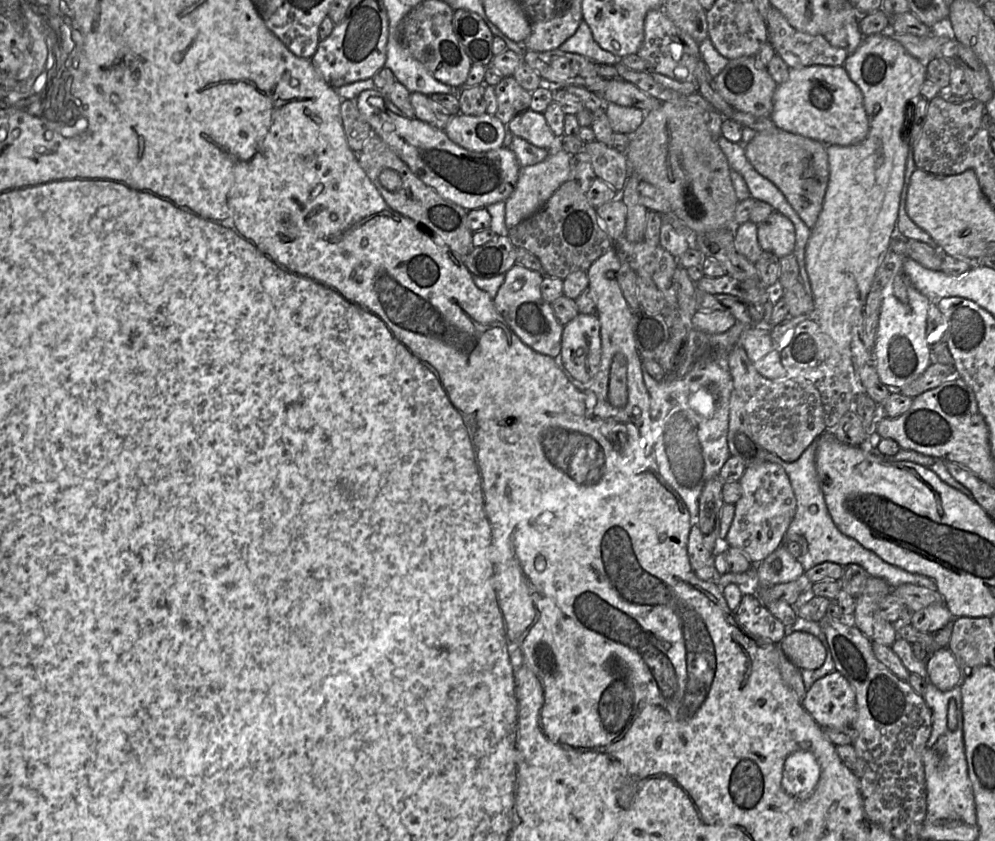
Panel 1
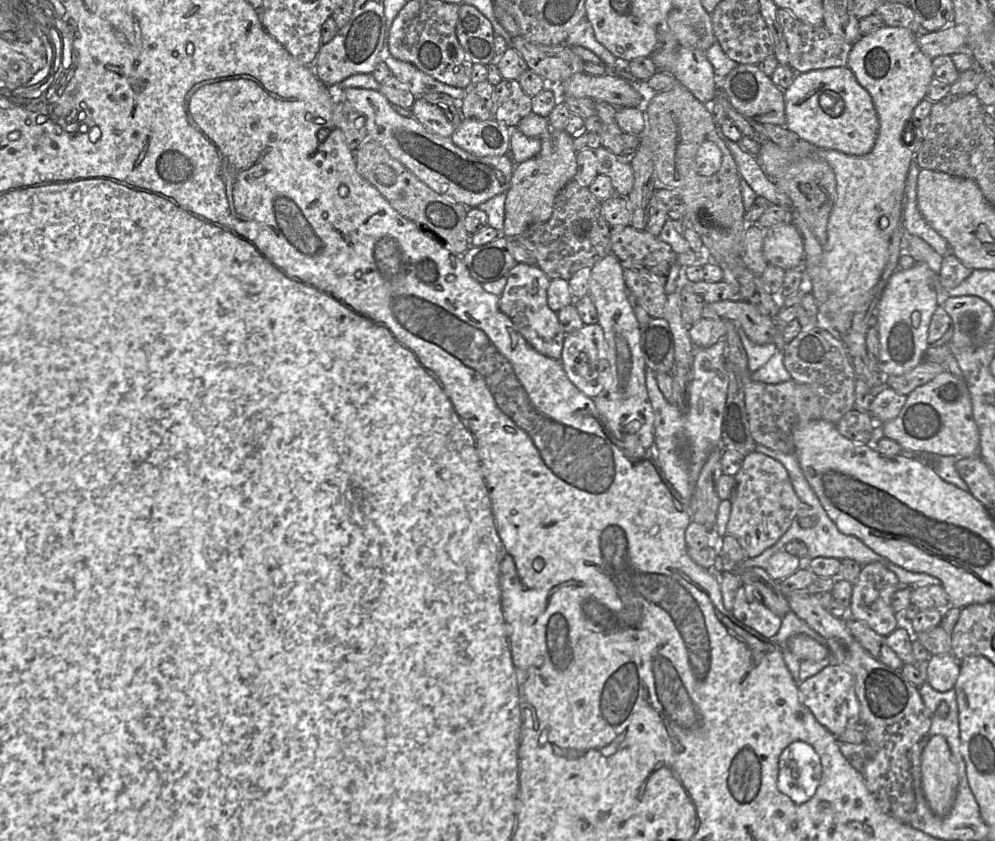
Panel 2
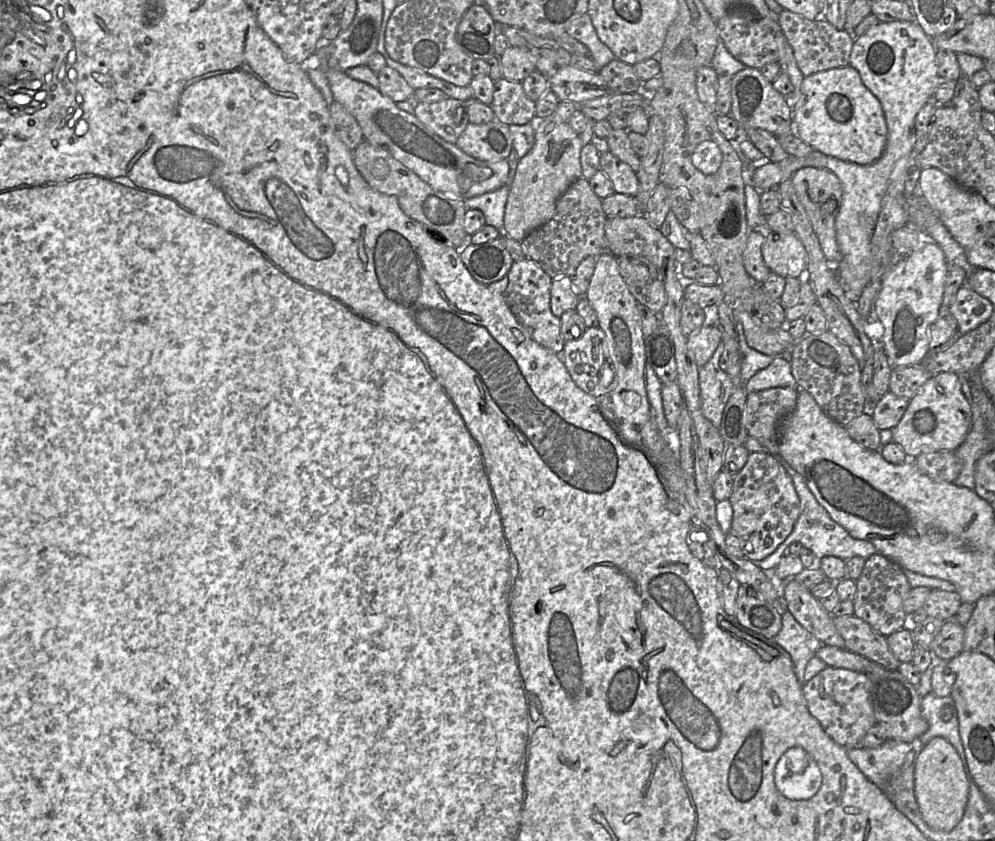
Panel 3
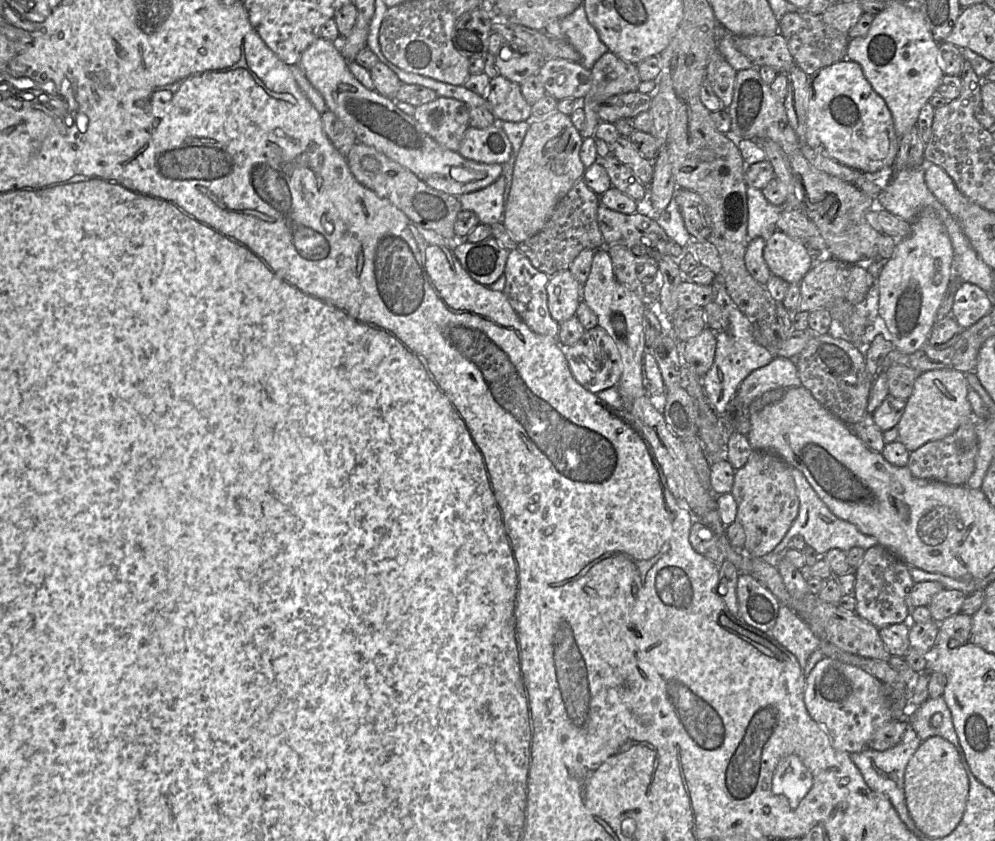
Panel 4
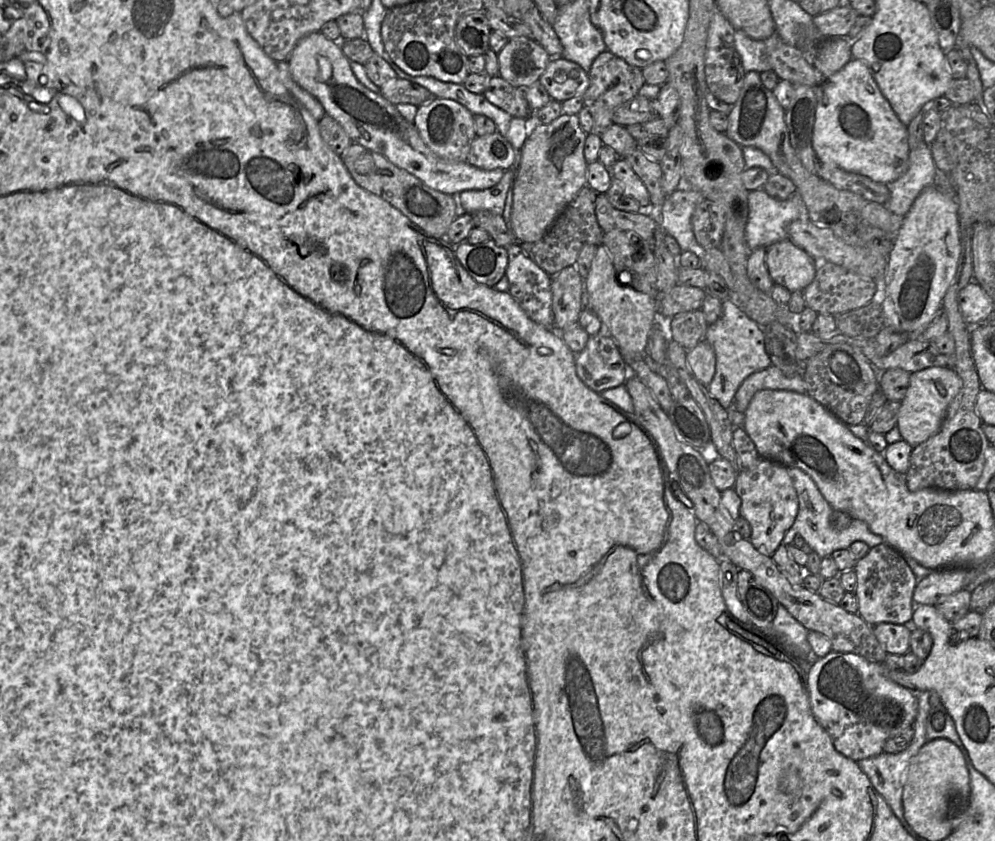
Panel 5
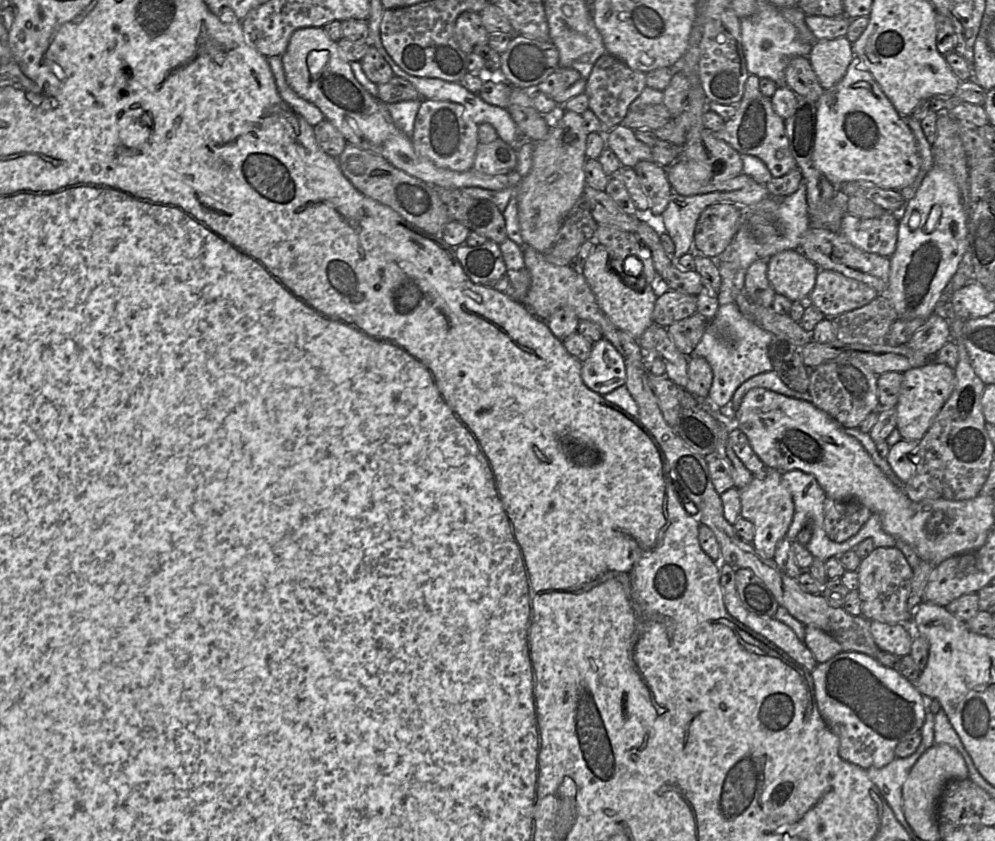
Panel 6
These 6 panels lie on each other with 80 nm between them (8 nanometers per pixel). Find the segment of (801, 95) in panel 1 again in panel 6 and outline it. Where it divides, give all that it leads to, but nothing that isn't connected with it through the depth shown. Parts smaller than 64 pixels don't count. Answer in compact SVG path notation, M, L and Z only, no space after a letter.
M857 56L842 80L825 89L817 101L814 160L835 186L867 181L883 189L900 191L911 185L919 173L921 159L914 133Z

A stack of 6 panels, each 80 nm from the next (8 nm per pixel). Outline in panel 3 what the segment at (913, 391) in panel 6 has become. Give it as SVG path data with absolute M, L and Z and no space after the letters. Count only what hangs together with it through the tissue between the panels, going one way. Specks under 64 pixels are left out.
M940 372L932 375L909 400L901 420L892 428L892 439L909 458L933 451L956 451L971 425L972 404L962 392L958 374Z

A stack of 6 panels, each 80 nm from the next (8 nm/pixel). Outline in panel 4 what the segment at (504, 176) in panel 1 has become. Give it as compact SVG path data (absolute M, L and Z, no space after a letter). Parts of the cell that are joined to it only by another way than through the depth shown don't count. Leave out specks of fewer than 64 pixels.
M322 37L302 53L299 62L306 78L324 98L328 110L352 129L359 143L375 148L410 170L428 186L457 197L486 188L502 175L502 164L468 160L458 151L438 144L423 131L414 117L398 109L392 99L361 84L350 72L348 64L339 50L339 44Z

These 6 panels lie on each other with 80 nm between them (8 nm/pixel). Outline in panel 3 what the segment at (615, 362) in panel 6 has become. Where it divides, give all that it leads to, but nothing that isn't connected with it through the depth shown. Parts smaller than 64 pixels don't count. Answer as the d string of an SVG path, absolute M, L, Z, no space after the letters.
M600 327L587 328L582 337L565 341L561 353L563 363L574 383L587 394L598 398L611 393L617 385L617 373L604 331Z

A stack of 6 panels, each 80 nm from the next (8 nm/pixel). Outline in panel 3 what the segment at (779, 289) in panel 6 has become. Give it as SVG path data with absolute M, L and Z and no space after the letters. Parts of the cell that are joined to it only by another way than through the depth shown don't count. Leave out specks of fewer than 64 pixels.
M767 230L762 245L764 262L771 272L783 278L803 278L807 268L807 253L797 235Z

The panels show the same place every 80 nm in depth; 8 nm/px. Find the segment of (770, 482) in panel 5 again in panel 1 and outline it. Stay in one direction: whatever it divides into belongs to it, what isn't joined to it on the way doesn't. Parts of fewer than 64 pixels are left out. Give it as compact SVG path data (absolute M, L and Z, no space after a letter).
M770 461L747 466L739 482L742 494L734 504L734 517L725 542L742 550L752 564L758 564L782 545L796 512L796 498L785 470Z

